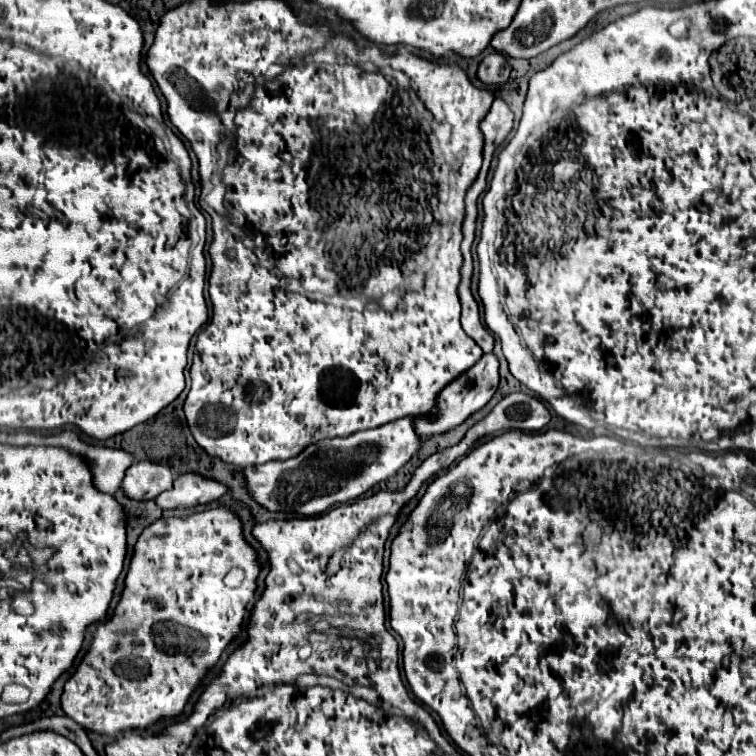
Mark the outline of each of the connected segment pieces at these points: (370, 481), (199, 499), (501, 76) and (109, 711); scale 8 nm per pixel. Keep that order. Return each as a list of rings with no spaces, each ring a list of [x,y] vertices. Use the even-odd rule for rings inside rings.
[[[412,416],[400,418],[396,422],[350,434],[348,438],[332,438],[332,440],[320,440],[316,444],[306,446],[296,458],[288,460],[272,460],[262,466],[246,466],[244,468],[244,480],[246,490],[254,502],[258,502],[268,512],[294,512],[302,516],[316,516],[332,508],[334,504],[342,504],[348,500],[354,500],[362,496],[368,488],[374,484],[392,478],[420,448],[420,440],[416,438],[416,432],[412,430]]]
[[[182,474],[174,478],[174,486],[160,496],[154,498],[158,508],[162,510],[178,510],[178,508],[196,508],[200,504],[210,504],[226,494],[226,486],[216,480],[204,478],[200,474]]]
[[[490,54],[490,56],[486,56],[480,62],[476,76],[486,86],[504,84],[508,80],[508,76],[510,76],[510,68],[506,64],[506,58],[502,54]]]
[[[212,508],[212,510],[196,512],[196,514],[188,516],[188,518],[160,518],[158,522],[148,526],[140,534],[140,538],[138,538],[138,542],[134,546],[134,556],[130,560],[130,568],[128,568],[128,574],[126,574],[126,580],[124,580],[124,590],[122,590],[120,602],[114,608],[114,614],[110,616],[108,622],[96,626],[88,652],[80,660],[76,672],[64,684],[64,692],[60,696],[60,702],[62,702],[62,710],[66,712],[66,716],[70,716],[74,722],[78,722],[86,730],[92,730],[92,732],[98,732],[98,734],[116,736],[116,734],[120,734],[120,732],[124,732],[128,728],[146,728],[146,726],[154,724],[156,720],[160,720],[162,716],[180,714],[184,710],[184,704],[188,702],[188,696],[198,686],[200,678],[204,678],[206,670],[218,662],[218,658],[222,656],[226,646],[238,636],[238,632],[242,628],[242,622],[246,618],[246,608],[250,608],[250,602],[254,600],[258,572],[260,572],[260,564],[256,560],[256,550],[252,546],[248,546],[246,540],[242,538],[240,518],[236,514],[232,514],[230,510],[226,510],[226,508]],[[234,566],[244,570],[244,580],[242,580],[242,584],[238,588],[228,588],[228,586],[224,586],[224,576]]]

